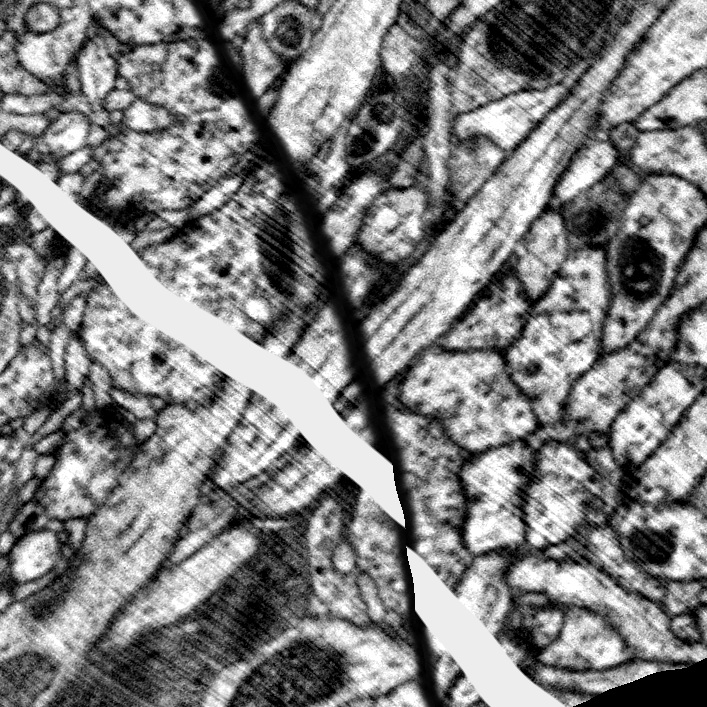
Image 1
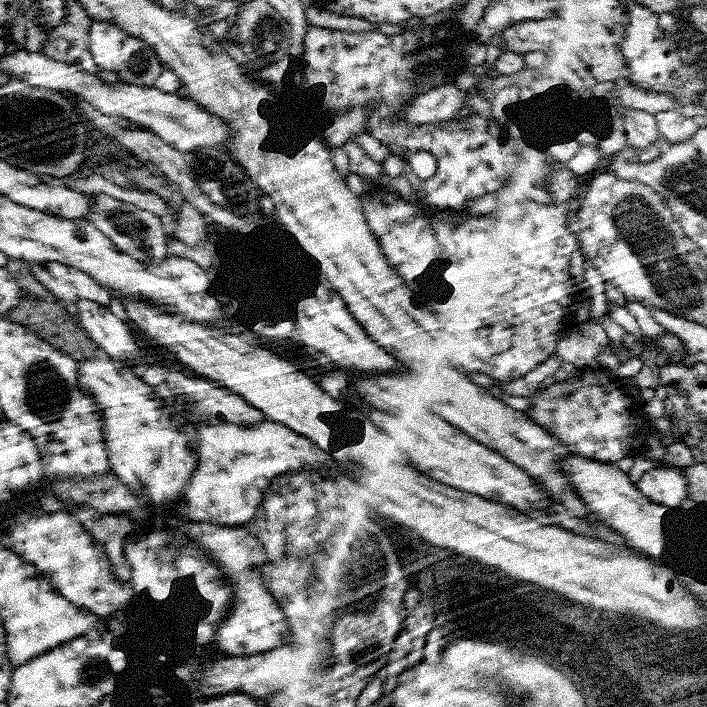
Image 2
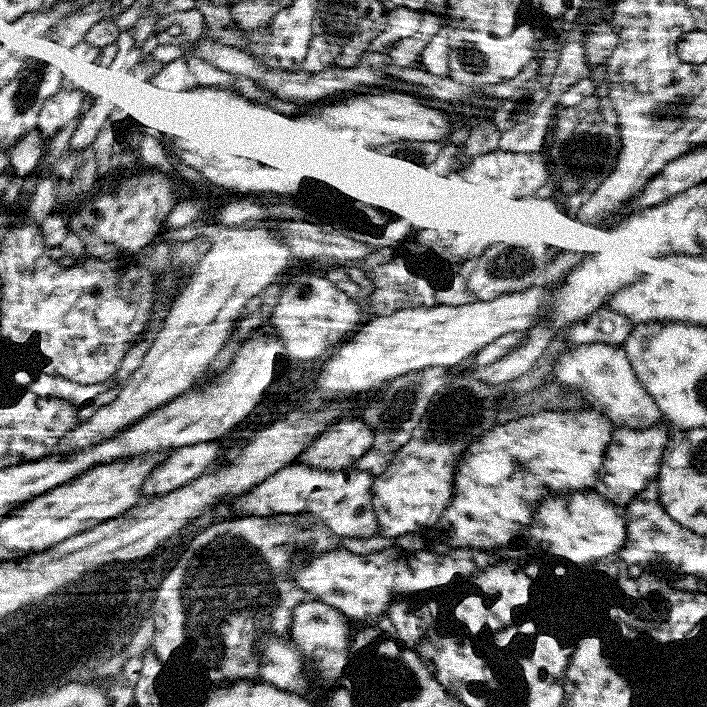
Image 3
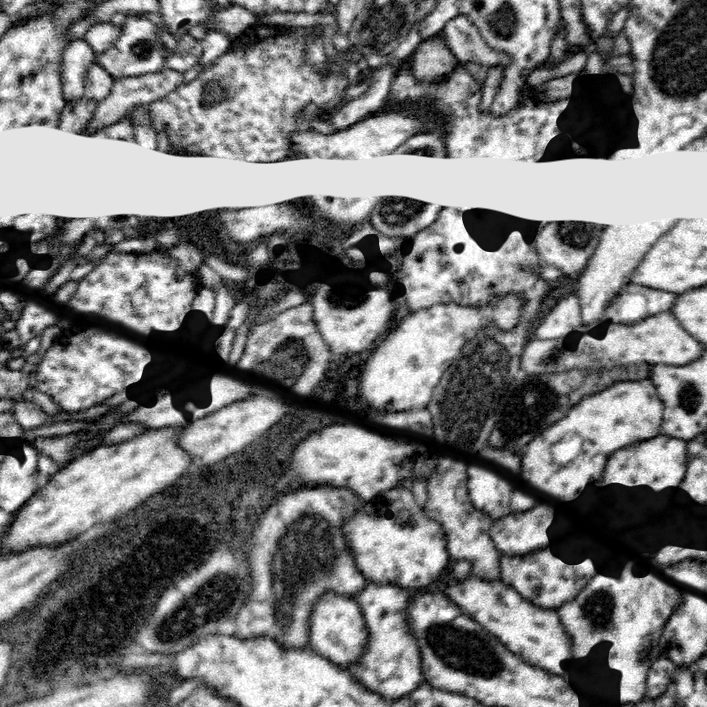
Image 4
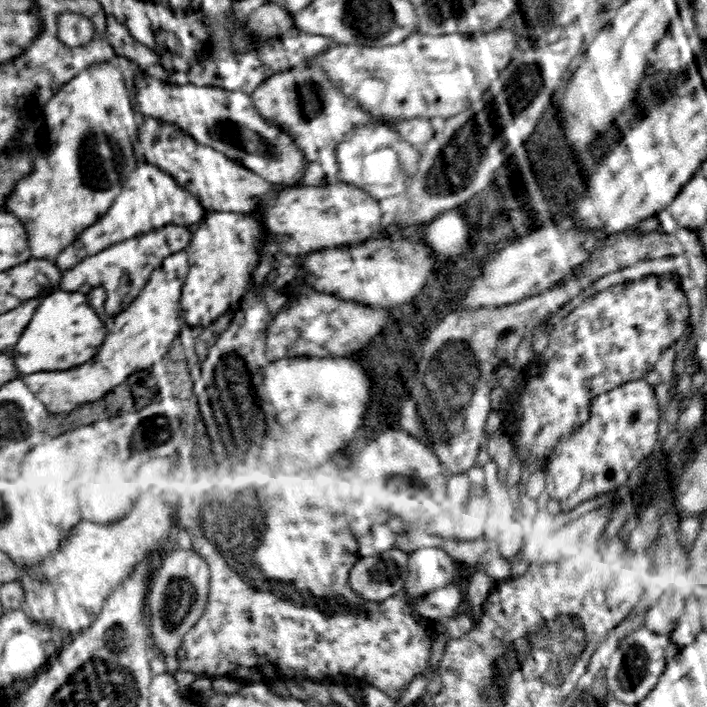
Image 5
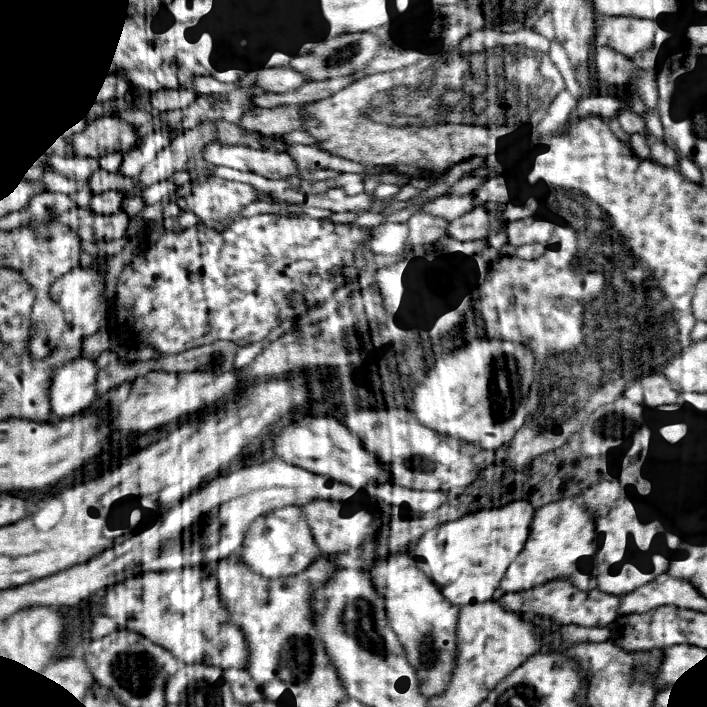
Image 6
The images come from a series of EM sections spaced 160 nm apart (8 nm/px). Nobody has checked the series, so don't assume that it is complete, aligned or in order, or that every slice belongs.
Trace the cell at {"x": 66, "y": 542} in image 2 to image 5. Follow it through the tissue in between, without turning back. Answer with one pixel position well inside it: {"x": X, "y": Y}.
{"x": 149, "y": 199}

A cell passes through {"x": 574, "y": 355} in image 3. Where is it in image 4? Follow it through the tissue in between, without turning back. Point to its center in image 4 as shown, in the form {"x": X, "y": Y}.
{"x": 658, "y": 340}

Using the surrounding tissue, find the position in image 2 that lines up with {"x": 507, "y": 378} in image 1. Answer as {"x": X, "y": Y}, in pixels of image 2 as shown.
{"x": 191, "y": 458}

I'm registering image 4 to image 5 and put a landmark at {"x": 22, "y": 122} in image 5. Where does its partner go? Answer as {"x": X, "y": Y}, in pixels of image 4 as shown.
{"x": 666, "y": 678}

